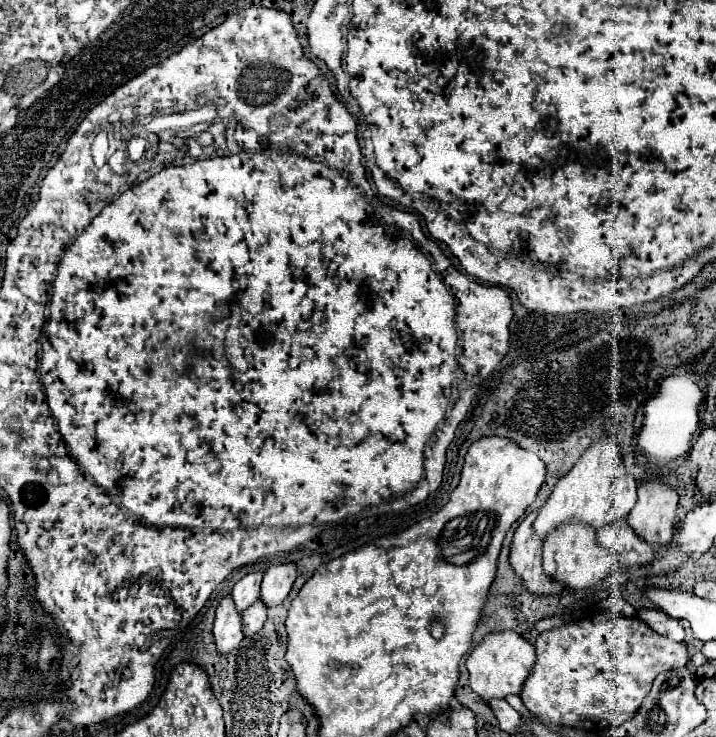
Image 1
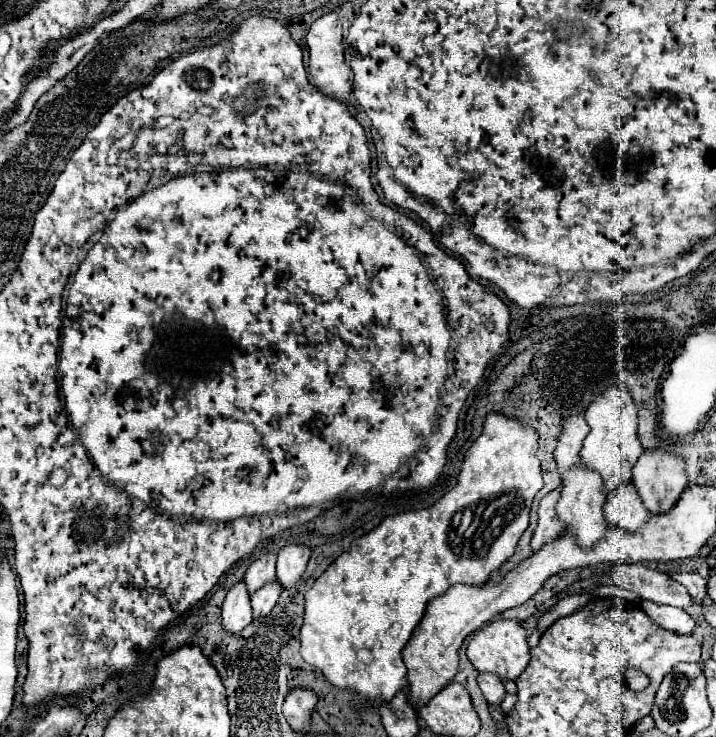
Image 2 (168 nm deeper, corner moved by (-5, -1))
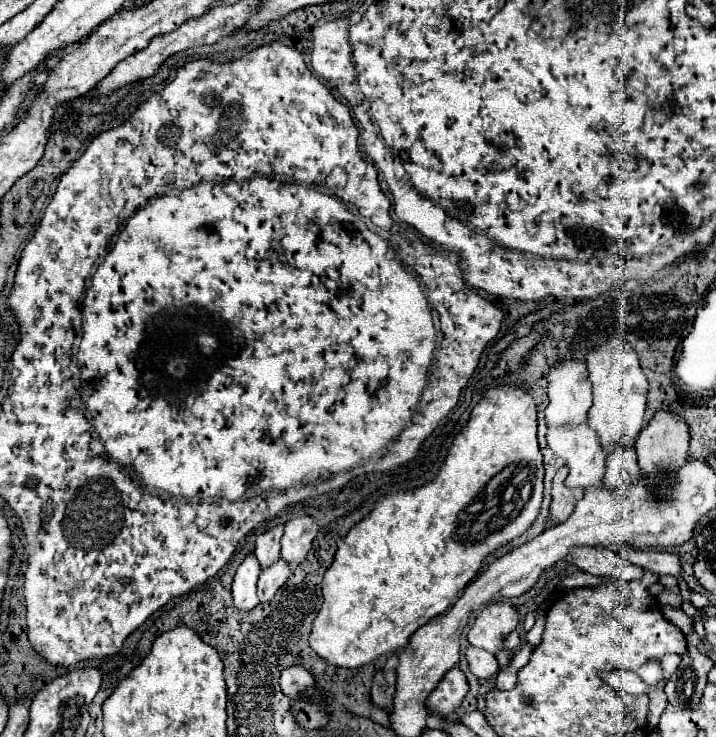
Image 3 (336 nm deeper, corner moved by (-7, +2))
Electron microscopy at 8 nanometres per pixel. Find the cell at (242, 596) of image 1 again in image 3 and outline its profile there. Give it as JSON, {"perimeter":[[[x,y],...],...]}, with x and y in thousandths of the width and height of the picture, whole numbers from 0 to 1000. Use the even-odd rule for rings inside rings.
{"perimeter":[[[388,711],[388,714],[372,719],[369,725],[363,725],[358,730],[355,752],[363,760],[366,771],[374,771],[374,765],[380,765],[380,763],[385,763],[391,757],[391,730],[394,730],[394,722],[397,722],[397,714]]]}

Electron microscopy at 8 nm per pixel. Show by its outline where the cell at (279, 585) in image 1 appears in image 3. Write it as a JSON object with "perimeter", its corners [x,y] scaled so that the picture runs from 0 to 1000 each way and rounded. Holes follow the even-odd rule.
{"perimeter":[[[413,700],[399,708],[394,738],[394,757],[405,765],[419,765],[433,749],[436,733],[444,725],[444,708],[439,700]]]}

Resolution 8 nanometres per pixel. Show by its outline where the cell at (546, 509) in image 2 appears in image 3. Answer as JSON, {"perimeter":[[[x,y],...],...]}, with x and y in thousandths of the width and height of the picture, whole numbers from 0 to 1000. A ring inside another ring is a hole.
{"perimeter":[[[785,632],[774,643],[774,654],[771,654],[771,687],[768,687],[768,697],[771,697],[771,708],[774,711],[788,708],[802,695],[802,687],[804,687],[804,681],[813,673],[813,665],[793,662],[788,657],[791,643],[793,643],[793,635]]]}

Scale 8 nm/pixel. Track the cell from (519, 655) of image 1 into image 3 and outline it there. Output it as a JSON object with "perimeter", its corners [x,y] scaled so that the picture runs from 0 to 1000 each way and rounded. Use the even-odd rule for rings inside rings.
{"perimeter":[[[684,817],[662,839],[654,855],[654,871],[687,887],[701,882],[704,863],[723,849],[723,830],[709,817]]]}

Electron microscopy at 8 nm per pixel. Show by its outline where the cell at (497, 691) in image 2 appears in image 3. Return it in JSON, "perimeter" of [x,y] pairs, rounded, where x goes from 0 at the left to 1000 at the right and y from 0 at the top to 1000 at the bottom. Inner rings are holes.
{"perimeter":[[[654,877],[651,879],[651,893],[654,893],[654,901],[656,901],[656,909],[668,917],[668,920],[684,920],[687,915],[696,912],[696,898],[693,893],[673,882],[673,879],[665,879],[665,877]]]}

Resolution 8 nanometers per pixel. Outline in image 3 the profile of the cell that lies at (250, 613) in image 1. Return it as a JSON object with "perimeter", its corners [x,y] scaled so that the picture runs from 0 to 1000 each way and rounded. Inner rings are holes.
{"perimeter":[[[385,760],[380,768],[366,773],[363,787],[360,787],[360,811],[363,811],[363,817],[380,814],[380,809],[402,787],[402,782],[405,782],[405,765],[399,760]]]}

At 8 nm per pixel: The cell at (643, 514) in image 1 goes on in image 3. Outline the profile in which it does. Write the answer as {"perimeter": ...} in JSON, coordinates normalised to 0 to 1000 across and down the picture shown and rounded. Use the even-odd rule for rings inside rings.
{"perimeter":[[[916,559],[902,581],[888,594],[888,616],[891,616],[891,632],[899,640],[939,640],[955,630],[961,621],[961,575],[953,564],[939,559]]]}

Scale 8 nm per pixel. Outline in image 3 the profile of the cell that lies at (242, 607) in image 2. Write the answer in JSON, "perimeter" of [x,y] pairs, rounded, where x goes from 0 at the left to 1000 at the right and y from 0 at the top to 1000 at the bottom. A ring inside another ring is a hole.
{"perimeter":[[[346,752],[332,768],[324,790],[327,822],[335,828],[352,828],[363,814],[358,806],[358,790],[363,782],[363,763],[355,752]]]}

